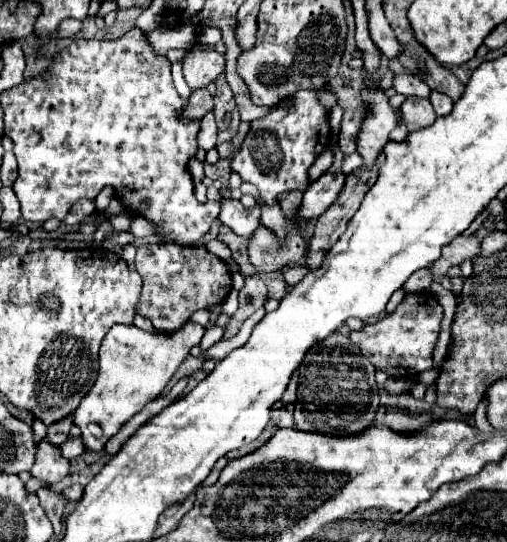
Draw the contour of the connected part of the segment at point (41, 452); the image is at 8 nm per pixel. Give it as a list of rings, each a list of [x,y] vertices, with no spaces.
[[[43,439],[35,453],[35,463],[31,475],[45,483],[45,487],[55,485],[69,473],[69,461],[61,457],[61,449]]]

